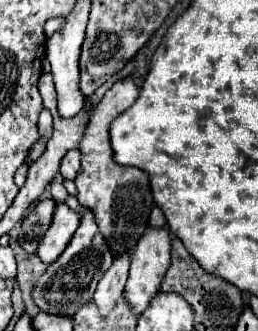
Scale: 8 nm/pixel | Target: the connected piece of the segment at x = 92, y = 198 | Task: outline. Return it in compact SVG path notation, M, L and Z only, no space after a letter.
M131 77L117 81L101 99L101 103L91 111L91 119L85 127L83 139L79 141L81 151L81 169L77 173L75 185L77 185L77 201L81 207L93 211L95 223L99 227L99 233L103 235L105 243L109 245L113 257L119 257L123 253L131 253L137 245L137 241L145 235L149 227L149 213L153 209L153 197L149 189L149 177L141 169L135 167L123 167L115 165L111 143L109 143L109 123L113 117L121 115L125 109L135 103L139 95L139 87Z

